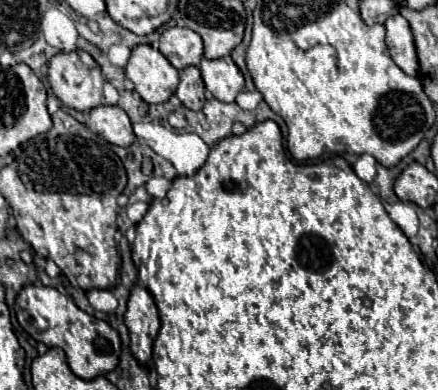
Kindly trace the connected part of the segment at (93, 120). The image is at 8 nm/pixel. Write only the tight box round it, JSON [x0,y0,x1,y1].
[86,105,136,147]

